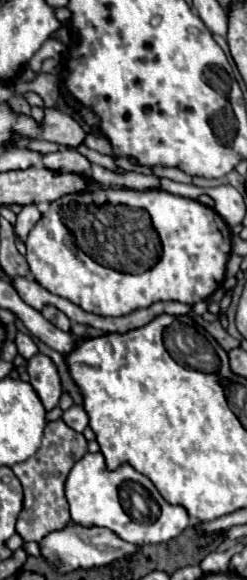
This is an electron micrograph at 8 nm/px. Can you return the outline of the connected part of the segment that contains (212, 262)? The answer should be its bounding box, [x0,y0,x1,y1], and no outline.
[27,189,231,317]

